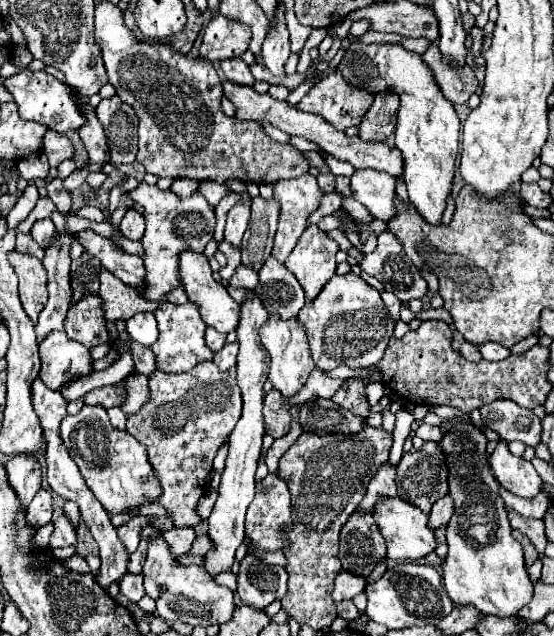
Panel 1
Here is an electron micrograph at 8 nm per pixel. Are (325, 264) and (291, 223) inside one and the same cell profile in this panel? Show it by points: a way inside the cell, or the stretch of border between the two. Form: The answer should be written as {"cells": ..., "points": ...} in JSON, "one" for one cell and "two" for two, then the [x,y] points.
{"cells":"two","points":[[284,263],[288,255],[292,253],[294,247],[298,244],[302,233],[304,233],[308,225]]}

